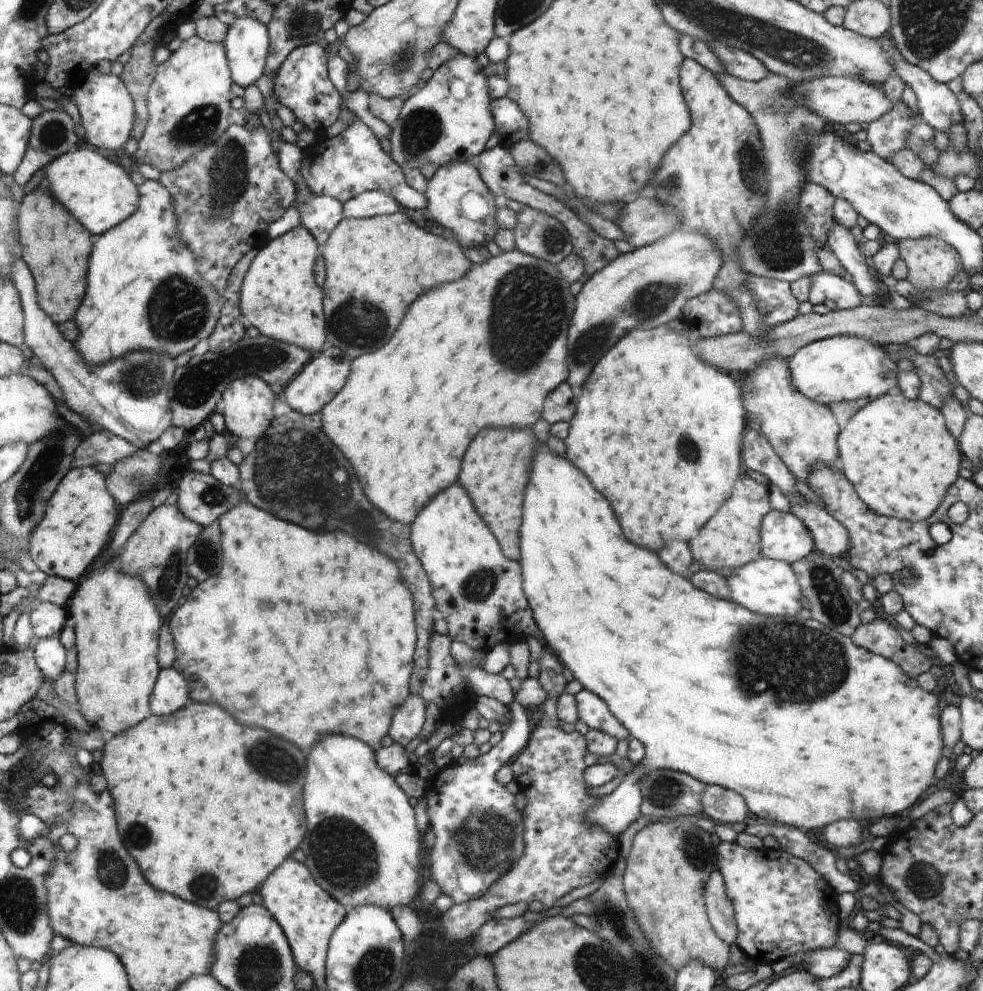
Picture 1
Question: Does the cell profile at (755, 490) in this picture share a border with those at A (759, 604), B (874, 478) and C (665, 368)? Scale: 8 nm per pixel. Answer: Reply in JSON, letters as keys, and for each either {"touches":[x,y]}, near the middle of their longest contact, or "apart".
{"A":{"touches":[748,562]},"B":"apart","C":{"touches":[717,509]}}

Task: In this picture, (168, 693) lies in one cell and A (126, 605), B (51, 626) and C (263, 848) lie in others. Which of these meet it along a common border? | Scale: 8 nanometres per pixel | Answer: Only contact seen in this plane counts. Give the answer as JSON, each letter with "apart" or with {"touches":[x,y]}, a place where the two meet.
{"A":{"touches":[156,678]},"B":"apart","C":{"touches":[172,712]}}

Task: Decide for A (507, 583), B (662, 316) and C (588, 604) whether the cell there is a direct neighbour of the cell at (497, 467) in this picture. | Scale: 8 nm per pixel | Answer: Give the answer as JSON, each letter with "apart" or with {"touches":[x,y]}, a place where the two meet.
{"A":{"touches":[485,523]},"B":"apart","C":{"touches":[522,501]}}

